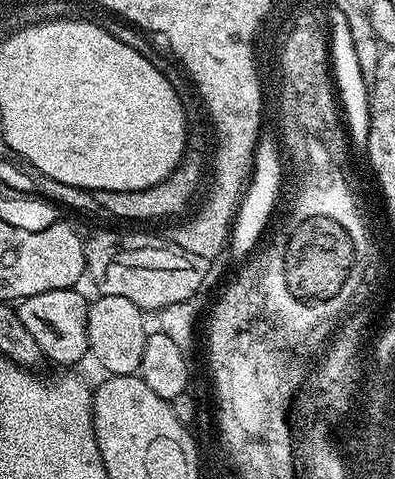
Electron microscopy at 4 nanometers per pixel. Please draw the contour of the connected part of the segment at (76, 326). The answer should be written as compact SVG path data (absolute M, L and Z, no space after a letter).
M55 288L50 294L36 294L27 296L24 300L16 303L17 315L23 324L27 324L27 332L35 336L35 344L39 344L42 355L53 362L58 362L61 368L73 368L81 357L89 354L89 337L87 336L87 312L89 302L81 294L73 294L70 288Z

